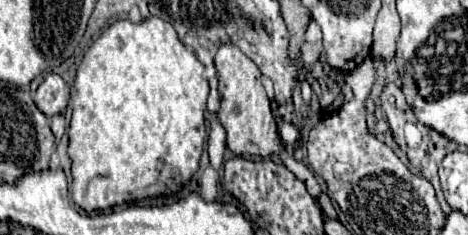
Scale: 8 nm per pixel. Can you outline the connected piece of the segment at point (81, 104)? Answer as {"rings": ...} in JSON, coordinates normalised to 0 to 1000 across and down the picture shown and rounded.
{"rings":[[[323,72],[301,98],[250,89],[190,200],[190,217],[182,226],[182,243],[165,294],[165,336],[160,336],[160,362],[150,391],[156,489],[152,489],[152,532],[147,532],[147,643],[143,651],[152,677],[152,753],[156,753],[152,830],[156,830],[156,855],[165,864],[165,881],[194,906],[194,898],[233,889],[241,872],[263,872],[263,864],[280,864],[280,855],[297,855],[297,847],[314,847],[314,838],[340,838],[353,821],[361,838],[361,830],[378,830],[408,770],[408,753],[425,719],[425,677],[434,651],[438,583],[442,583],[434,472],[442,455],[447,353],[434,328],[434,294],[438,285],[425,268],[417,226],[400,217],[395,191],[382,174],[370,106],[361,89],[348,89],[344,72]]]}

